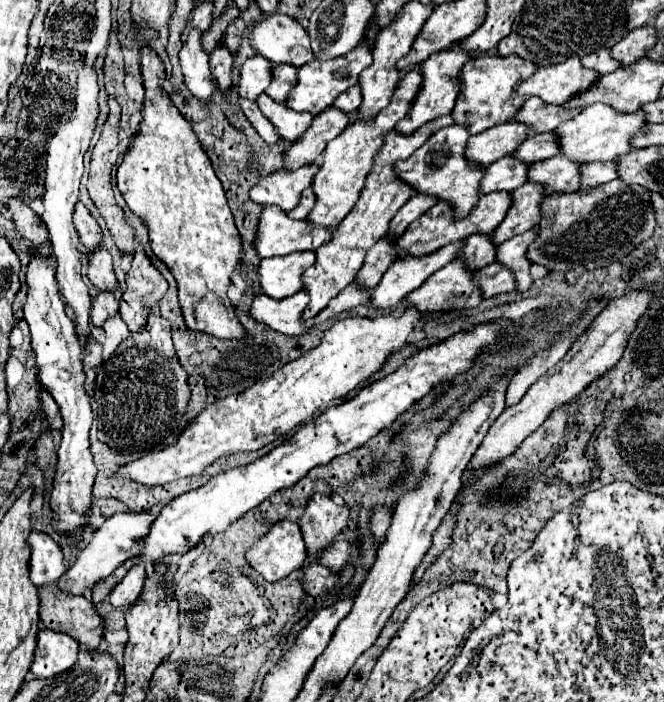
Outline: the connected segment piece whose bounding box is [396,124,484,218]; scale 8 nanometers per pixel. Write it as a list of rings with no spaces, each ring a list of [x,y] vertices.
[[[448,126],[448,130],[438,130],[432,138],[412,154],[412,158],[396,162],[398,176],[422,194],[432,194],[454,206],[454,218],[464,218],[480,200],[480,178],[484,178],[484,168],[474,166],[466,158],[468,146],[466,126]]]

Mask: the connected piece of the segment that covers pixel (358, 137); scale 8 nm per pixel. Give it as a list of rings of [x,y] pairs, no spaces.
[[[416,66],[414,70],[406,72],[404,78],[400,80],[398,88],[392,94],[390,104],[372,118],[372,122],[352,122],[346,126],[346,130],[332,142],[328,142],[324,150],[324,158],[320,164],[318,174],[314,176],[314,192],[316,192],[316,206],[312,208],[308,220],[316,226],[326,226],[334,228],[342,222],[342,218],[352,210],[356,204],[356,198],[360,196],[360,190],[364,188],[364,180],[368,176],[368,170],[372,168],[374,156],[380,152],[380,146],[384,146],[384,138],[388,132],[394,130],[396,122],[408,114],[418,90],[422,86],[422,70]]]

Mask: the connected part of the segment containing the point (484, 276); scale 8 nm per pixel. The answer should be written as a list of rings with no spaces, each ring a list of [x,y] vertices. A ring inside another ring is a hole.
[[[492,262],[484,268],[480,268],[480,274],[476,276],[484,298],[488,296],[496,296],[500,292],[512,292],[516,278],[512,274],[512,270],[508,270],[506,266],[500,266],[500,262]]]

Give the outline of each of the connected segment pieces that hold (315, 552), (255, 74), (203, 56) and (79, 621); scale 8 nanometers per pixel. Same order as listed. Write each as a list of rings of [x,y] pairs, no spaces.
[[[314,494],[308,502],[304,516],[300,518],[302,536],[310,560],[320,558],[320,554],[344,532],[348,526],[348,506],[336,506],[332,498]]]
[[[254,56],[244,62],[238,82],[238,92],[242,98],[256,100],[260,94],[266,92],[266,88],[272,84],[272,62],[266,58]]]
[[[190,32],[186,44],[180,50],[180,66],[186,88],[200,98],[204,106],[210,106],[214,92],[214,78],[208,68],[208,54],[200,46],[200,34]]]
[[[48,584],[40,588],[40,620],[46,628],[54,632],[64,632],[76,638],[82,646],[86,646],[90,652],[98,650],[98,646],[104,640],[104,618],[96,612],[94,604],[84,596],[72,596],[64,594],[56,588],[56,584]]]

